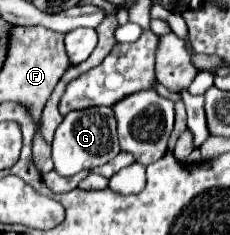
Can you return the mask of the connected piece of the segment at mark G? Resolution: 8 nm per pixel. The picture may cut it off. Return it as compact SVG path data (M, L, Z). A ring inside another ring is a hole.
M98 106L70 112L62 124L58 126L52 142L52 162L54 170L60 176L74 176L80 170L92 170L110 162L120 152L118 134L116 134L116 120L112 118L112 108Z

